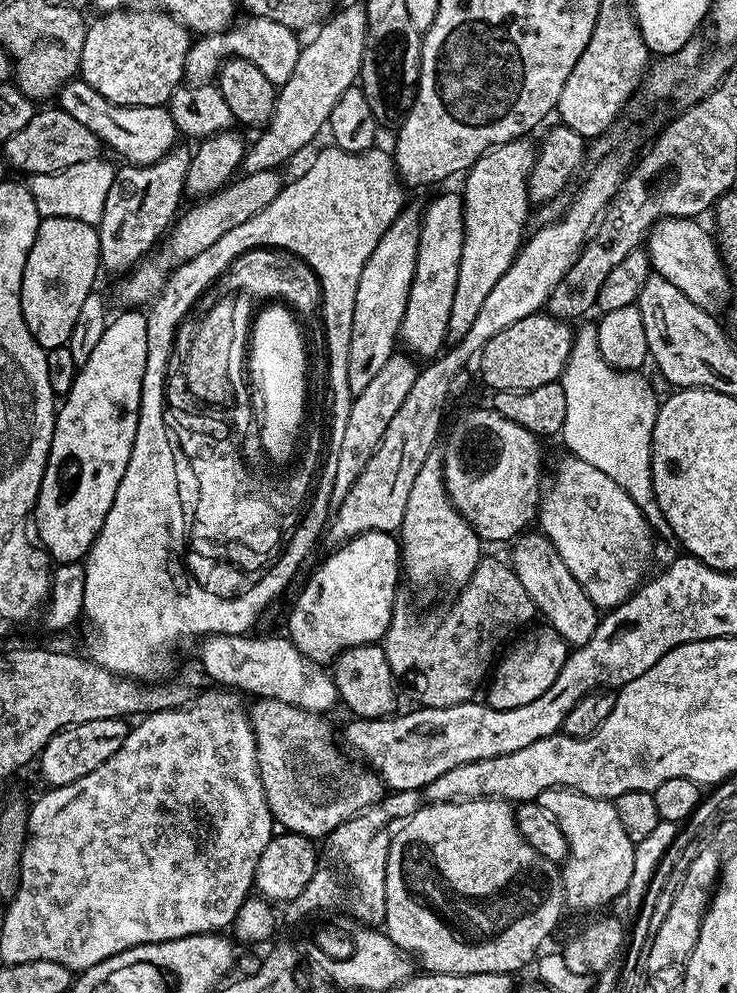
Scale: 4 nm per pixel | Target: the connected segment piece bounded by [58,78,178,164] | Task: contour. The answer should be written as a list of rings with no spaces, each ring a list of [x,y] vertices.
[[[74,79],[66,82],[61,86],[58,93],[58,107],[66,114],[70,114],[70,118],[75,118],[81,126],[86,126],[86,130],[90,130],[90,134],[94,134],[100,139],[101,145],[113,148],[123,159],[129,164],[149,164],[156,162],[158,158],[162,158],[171,148],[177,147],[178,133],[174,126],[174,118],[168,113],[167,107],[164,106],[118,106],[114,102],[110,102],[106,98],[102,98],[102,94],[98,94],[98,90],[90,87],[85,80]]]

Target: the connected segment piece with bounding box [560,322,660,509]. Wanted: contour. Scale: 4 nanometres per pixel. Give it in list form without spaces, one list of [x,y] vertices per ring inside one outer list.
[[[595,323],[583,324],[577,327],[573,335],[570,358],[560,379],[566,397],[566,420],[560,440],[566,444],[565,449],[569,453],[590,462],[590,466],[596,466],[598,470],[614,478],[640,509],[660,508],[657,496],[653,493],[652,480],[652,436],[660,405],[659,395],[656,396],[653,386],[642,376],[643,373],[620,372],[610,367],[598,350]]]

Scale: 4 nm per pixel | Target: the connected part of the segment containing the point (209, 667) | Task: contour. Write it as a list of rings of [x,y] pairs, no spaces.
[[[256,634],[210,635],[203,637],[199,644],[200,664],[210,679],[220,683],[217,685],[241,693],[253,692],[253,697],[286,702],[307,712],[328,714],[332,707],[337,707],[335,680],[321,665],[306,659],[287,635],[264,636],[261,640]]]

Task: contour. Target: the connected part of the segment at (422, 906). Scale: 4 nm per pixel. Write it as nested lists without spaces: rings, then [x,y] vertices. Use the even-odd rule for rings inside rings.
[[[509,801],[425,803],[390,842],[390,854],[386,858],[386,914],[382,928],[409,957],[415,958],[418,964],[420,959],[425,973],[516,974],[519,968],[531,965],[537,959],[544,948],[544,939],[555,930],[563,912],[566,912],[564,887],[560,885],[557,865],[542,858],[534,846],[524,841],[516,829],[516,814]]]

